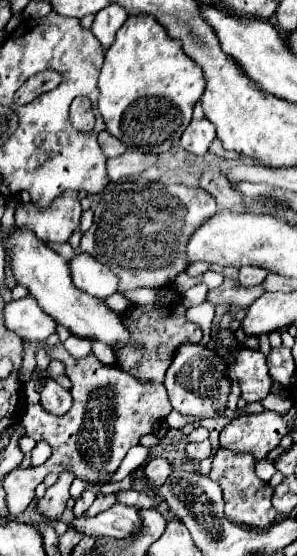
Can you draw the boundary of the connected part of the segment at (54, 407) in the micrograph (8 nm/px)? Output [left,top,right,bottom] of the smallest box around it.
[40,378,72,416]

